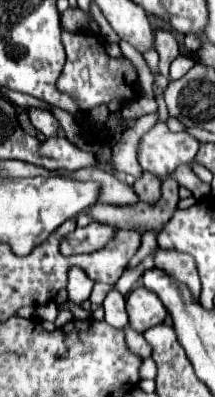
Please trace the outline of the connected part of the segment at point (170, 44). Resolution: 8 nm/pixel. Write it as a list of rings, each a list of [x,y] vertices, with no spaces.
[[[158,29],[156,31],[156,51],[160,55],[160,75],[168,77],[168,67],[180,53],[180,43],[172,31]]]

